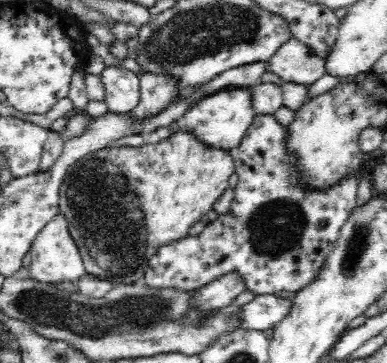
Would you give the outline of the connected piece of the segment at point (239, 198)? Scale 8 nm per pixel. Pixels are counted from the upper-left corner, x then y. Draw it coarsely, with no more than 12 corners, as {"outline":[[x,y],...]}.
{"outline":[[255,117],[230,156],[231,210],[162,247],[152,287],[238,271],[257,295],[318,278],[356,174],[306,190],[285,129]]}

